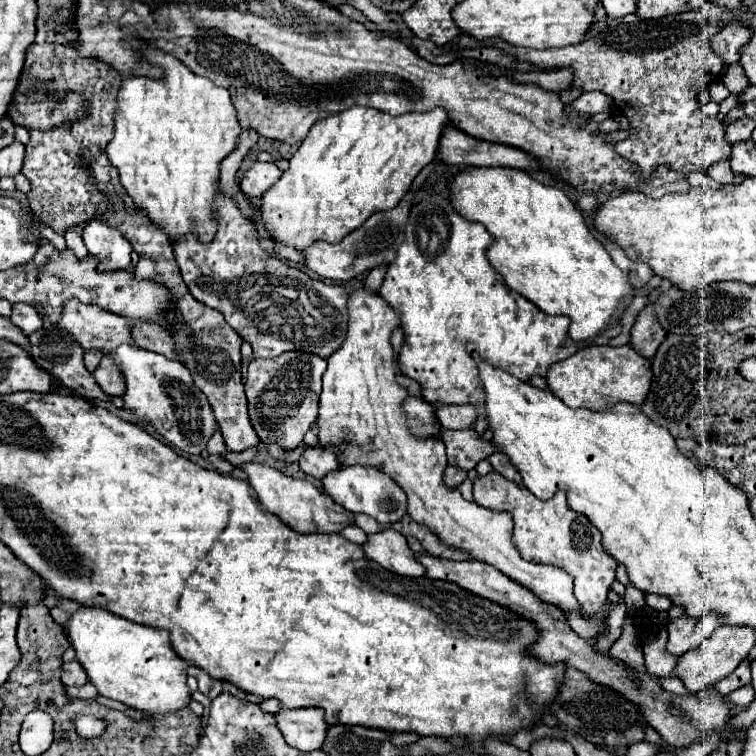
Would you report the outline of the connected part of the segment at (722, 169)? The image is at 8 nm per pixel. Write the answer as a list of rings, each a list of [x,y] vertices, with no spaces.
[[[720,161],[720,163],[714,163],[710,169],[708,169],[708,175],[722,183],[722,185],[728,185],[728,183],[734,183],[734,173],[730,169],[730,163],[728,161]]]

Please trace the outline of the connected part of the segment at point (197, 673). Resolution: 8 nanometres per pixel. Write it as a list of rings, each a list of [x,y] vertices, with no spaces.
[[[189,667],[187,669],[187,675],[197,678],[198,690],[210,699],[214,699],[223,691],[222,681],[212,678],[200,668]]]

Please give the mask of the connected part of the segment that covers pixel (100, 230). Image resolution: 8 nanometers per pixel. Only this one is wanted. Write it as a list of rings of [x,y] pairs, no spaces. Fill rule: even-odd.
[[[102,217],[90,219],[82,231],[86,249],[100,263],[100,271],[118,271],[130,267],[132,245],[128,239],[114,227],[110,227]]]

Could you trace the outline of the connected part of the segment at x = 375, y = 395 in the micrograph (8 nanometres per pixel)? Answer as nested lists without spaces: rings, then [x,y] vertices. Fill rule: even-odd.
[[[364,289],[348,299],[348,333],[342,347],[328,359],[324,387],[320,395],[318,441],[322,447],[332,445],[340,465],[378,467],[390,475],[408,497],[408,515],[434,531],[440,541],[450,547],[468,551],[478,561],[484,561],[512,581],[528,587],[538,599],[556,605],[562,611],[580,611],[572,593],[572,577],[552,565],[524,561],[510,541],[510,513],[484,509],[462,499],[458,489],[448,489],[442,483],[446,469],[446,449],[440,439],[416,439],[406,427],[402,403],[408,397],[406,389],[394,377],[394,351],[390,345],[392,329],[398,327],[398,315],[380,297]]]

